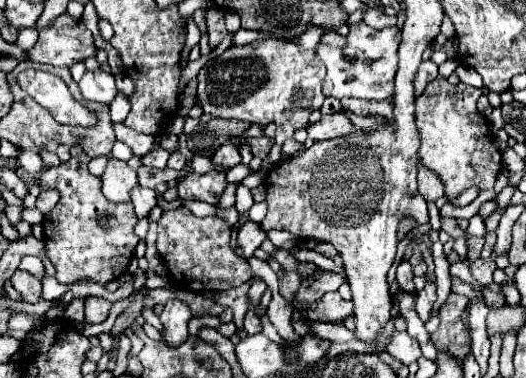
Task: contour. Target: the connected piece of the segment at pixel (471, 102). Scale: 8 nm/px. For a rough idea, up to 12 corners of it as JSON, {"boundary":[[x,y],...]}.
{"boundary":[[437,76],[415,102],[421,162],[449,202],[503,166],[479,88]]}

